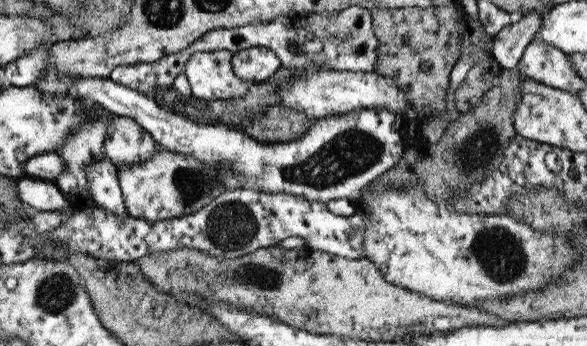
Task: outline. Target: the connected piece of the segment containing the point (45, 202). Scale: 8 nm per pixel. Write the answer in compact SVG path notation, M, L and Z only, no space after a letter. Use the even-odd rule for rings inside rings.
M19 177L16 182L18 196L26 205L46 212L67 212L70 214L75 210L75 207L63 197L55 182L44 182L27 177Z

